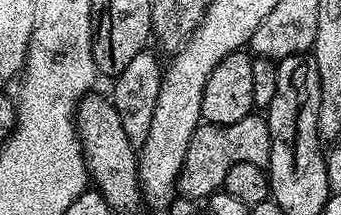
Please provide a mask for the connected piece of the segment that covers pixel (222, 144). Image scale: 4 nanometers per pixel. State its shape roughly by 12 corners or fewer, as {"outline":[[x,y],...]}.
{"outline":[[260,113],[191,136],[178,195],[208,199],[237,162],[268,167]]}

